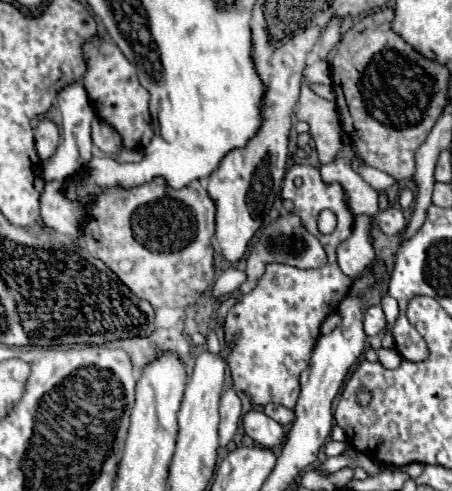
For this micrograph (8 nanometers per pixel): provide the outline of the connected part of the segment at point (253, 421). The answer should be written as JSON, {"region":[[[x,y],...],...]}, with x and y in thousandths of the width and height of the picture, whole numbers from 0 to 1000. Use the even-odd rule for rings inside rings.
{"region":[[[562,833],[540,845],[540,878],[553,886],[571,906],[588,914],[606,914],[628,902],[628,870],[597,853],[584,837]]]}

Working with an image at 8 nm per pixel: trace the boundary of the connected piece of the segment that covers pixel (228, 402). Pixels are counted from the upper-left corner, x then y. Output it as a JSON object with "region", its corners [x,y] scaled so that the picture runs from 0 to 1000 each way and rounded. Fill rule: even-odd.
{"region":[[[509,784],[487,813],[487,906],[504,906],[527,874],[527,857],[535,845],[535,817]]]}

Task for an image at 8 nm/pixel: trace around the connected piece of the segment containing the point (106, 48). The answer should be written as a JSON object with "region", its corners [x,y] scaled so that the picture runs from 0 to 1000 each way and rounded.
{"region":[[[217,75],[186,92],[186,112],[195,124],[195,141],[181,169],[195,185],[199,206],[208,210],[212,234],[265,271],[279,303],[319,303],[341,279],[341,259],[327,226],[332,189],[310,173],[301,136],[274,116],[274,108],[252,88],[221,84]]]}

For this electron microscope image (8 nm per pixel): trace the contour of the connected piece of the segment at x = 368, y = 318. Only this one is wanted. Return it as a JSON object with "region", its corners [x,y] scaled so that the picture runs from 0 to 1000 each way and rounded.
{"region":[[[823,621],[814,625],[810,642],[805,642],[805,678],[810,682],[841,682],[854,670],[854,650],[850,650],[850,633],[841,621]]]}

